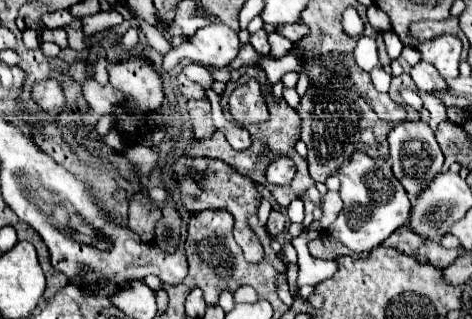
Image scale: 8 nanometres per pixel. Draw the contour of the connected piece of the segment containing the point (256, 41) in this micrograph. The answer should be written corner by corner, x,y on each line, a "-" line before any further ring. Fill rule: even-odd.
262,28
262,30
258,30
256,34
252,34
250,36
250,44
254,46
254,50
258,52
258,54
262,54
262,56
268,56
270,54
270,44
268,44
268,32

